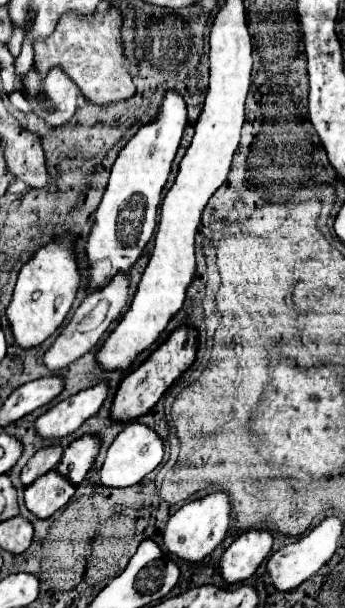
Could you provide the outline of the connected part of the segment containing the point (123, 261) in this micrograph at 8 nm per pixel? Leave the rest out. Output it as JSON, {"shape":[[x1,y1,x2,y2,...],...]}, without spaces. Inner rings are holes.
{"shape":[[167,91,157,119,143,125,119,153,85,243,89,265,89,293,103,289,117,273,129,275,133,265,143,255,143,249,151,241,157,227,157,207,161,205,161,191,169,179,185,125,187,109,181,93]]}

